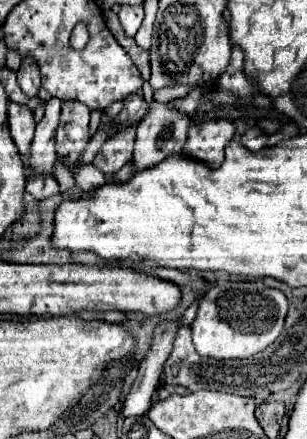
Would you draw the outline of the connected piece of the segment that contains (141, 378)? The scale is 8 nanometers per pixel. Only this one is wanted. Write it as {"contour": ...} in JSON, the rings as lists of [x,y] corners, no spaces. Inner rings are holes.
{"contour":[[[161,322],[157,326],[155,336],[153,336],[153,344],[151,344],[149,352],[145,354],[145,358],[141,360],[141,364],[137,368],[137,378],[131,386],[127,402],[119,412],[121,418],[141,416],[149,410],[153,394],[159,386],[159,378],[161,378],[161,372],[163,372],[163,362],[171,354],[175,332],[177,332],[177,322]]]}

